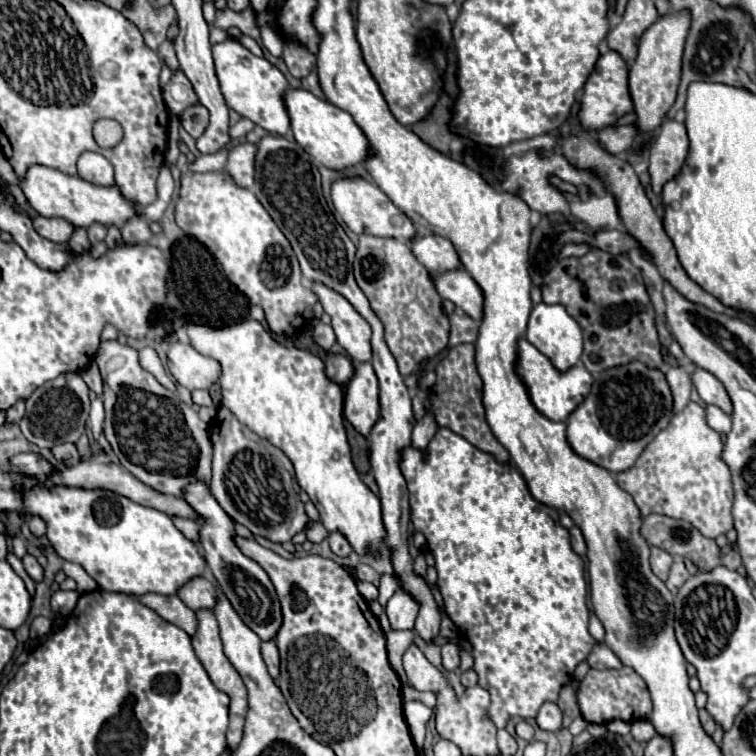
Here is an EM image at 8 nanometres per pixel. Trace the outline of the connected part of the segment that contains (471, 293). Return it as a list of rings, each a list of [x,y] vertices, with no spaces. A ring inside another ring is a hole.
[[[463,268],[435,274],[433,286],[443,300],[451,300],[467,316],[481,320],[481,316],[483,316],[483,292]]]

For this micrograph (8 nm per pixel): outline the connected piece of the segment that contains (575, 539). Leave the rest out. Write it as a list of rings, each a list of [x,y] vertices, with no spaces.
[[[573,526],[573,528],[569,530],[569,534],[571,534],[571,546],[573,546],[573,550],[575,550],[575,552],[577,552],[581,558],[585,558],[587,548],[585,548],[585,540],[583,540],[581,530],[579,530],[577,526]]]

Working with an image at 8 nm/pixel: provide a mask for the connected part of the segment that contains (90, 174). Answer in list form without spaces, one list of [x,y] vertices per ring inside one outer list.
[[[85,152],[81,154],[81,158],[77,160],[77,170],[79,170],[79,178],[91,182],[91,184],[99,184],[99,186],[111,186],[115,184],[113,180],[113,164],[97,154],[97,152]]]

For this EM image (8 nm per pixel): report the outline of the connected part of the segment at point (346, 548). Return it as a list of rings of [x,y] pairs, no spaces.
[[[331,532],[331,534],[329,534],[329,544],[331,544],[331,550],[333,550],[337,556],[341,556],[341,558],[345,558],[347,554],[353,552],[349,540],[347,540],[341,532]]]

